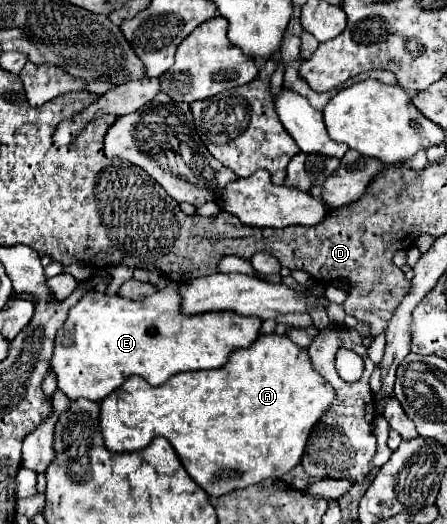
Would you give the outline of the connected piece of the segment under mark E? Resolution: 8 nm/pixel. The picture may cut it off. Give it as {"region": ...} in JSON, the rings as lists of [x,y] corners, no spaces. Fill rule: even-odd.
{"region":[[[170,280],[162,290],[144,300],[126,300],[118,294],[108,296],[96,290],[82,296],[82,300],[70,308],[68,320],[56,336],[52,370],[58,376],[58,388],[70,400],[88,398],[94,402],[102,402],[110,392],[120,388],[128,376],[142,376],[152,386],[162,386],[170,376],[178,372],[224,366],[232,350],[250,346],[260,334],[262,320],[252,316],[238,316],[236,312],[206,312],[198,316],[186,316],[182,312],[180,298],[182,296],[178,296],[178,284]]]}

